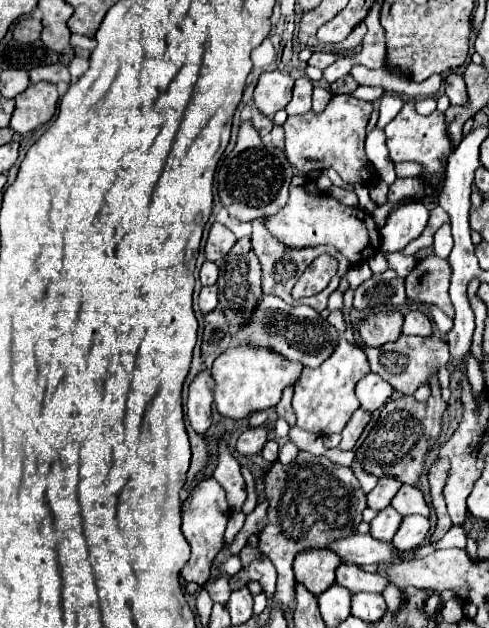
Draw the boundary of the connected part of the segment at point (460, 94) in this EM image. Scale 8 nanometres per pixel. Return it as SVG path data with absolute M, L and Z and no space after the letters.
M449 73L445 79L445 95L449 97L451 105L467 105L467 87L461 75Z

